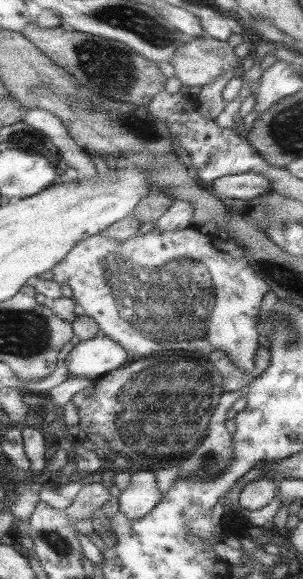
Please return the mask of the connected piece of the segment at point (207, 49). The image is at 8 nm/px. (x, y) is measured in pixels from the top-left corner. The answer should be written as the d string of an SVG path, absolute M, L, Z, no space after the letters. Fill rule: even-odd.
M203 37L188 39L169 59L173 77L188 88L200 88L240 65L240 61L226 41Z

